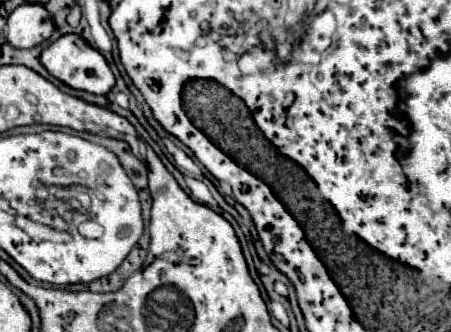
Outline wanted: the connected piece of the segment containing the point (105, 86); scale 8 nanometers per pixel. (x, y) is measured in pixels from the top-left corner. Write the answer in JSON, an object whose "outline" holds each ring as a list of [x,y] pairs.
{"outline":[[[61,35],[57,41],[53,41],[43,53],[41,53],[41,63],[47,67],[47,71],[61,79],[63,83],[67,83],[73,89],[81,89],[81,91],[89,91],[95,95],[105,95],[113,89],[115,85],[115,75],[109,67],[109,63],[105,61],[105,57],[93,49],[85,39],[81,39],[79,35]]]}

